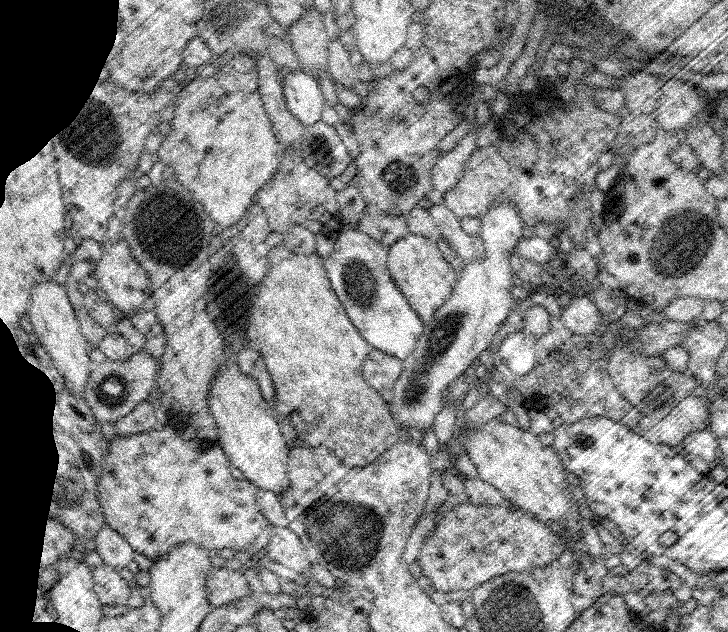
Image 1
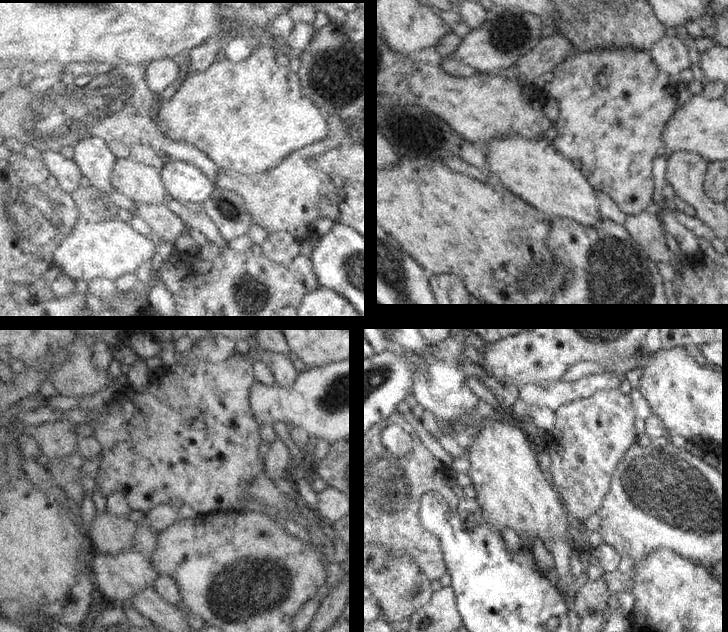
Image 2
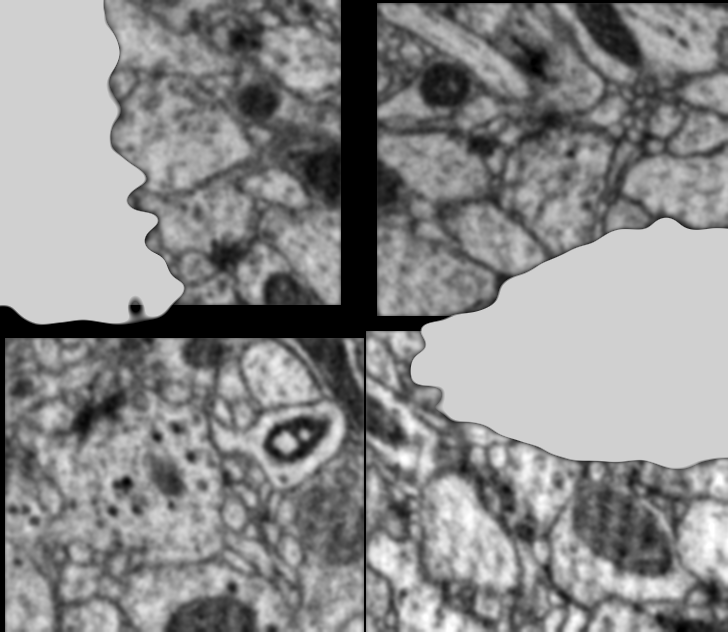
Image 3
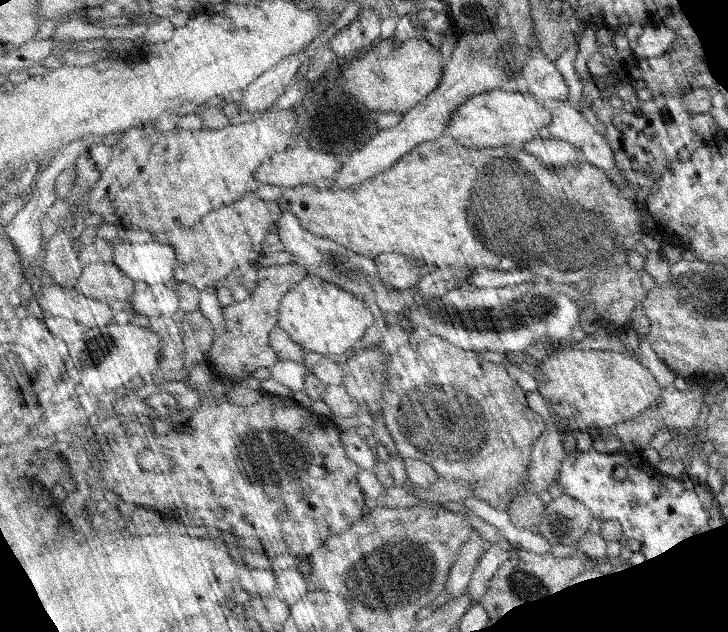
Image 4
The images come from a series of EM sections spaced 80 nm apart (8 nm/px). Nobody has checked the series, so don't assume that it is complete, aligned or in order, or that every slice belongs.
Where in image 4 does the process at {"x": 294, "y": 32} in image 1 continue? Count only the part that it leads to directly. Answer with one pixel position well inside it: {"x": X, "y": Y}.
{"x": 103, "y": 283}

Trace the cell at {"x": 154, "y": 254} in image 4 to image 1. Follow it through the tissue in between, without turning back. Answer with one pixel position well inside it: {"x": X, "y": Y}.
{"x": 304, "y": 97}

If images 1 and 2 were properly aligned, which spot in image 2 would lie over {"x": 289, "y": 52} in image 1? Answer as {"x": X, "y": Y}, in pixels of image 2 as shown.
{"x": 141, "y": 160}

